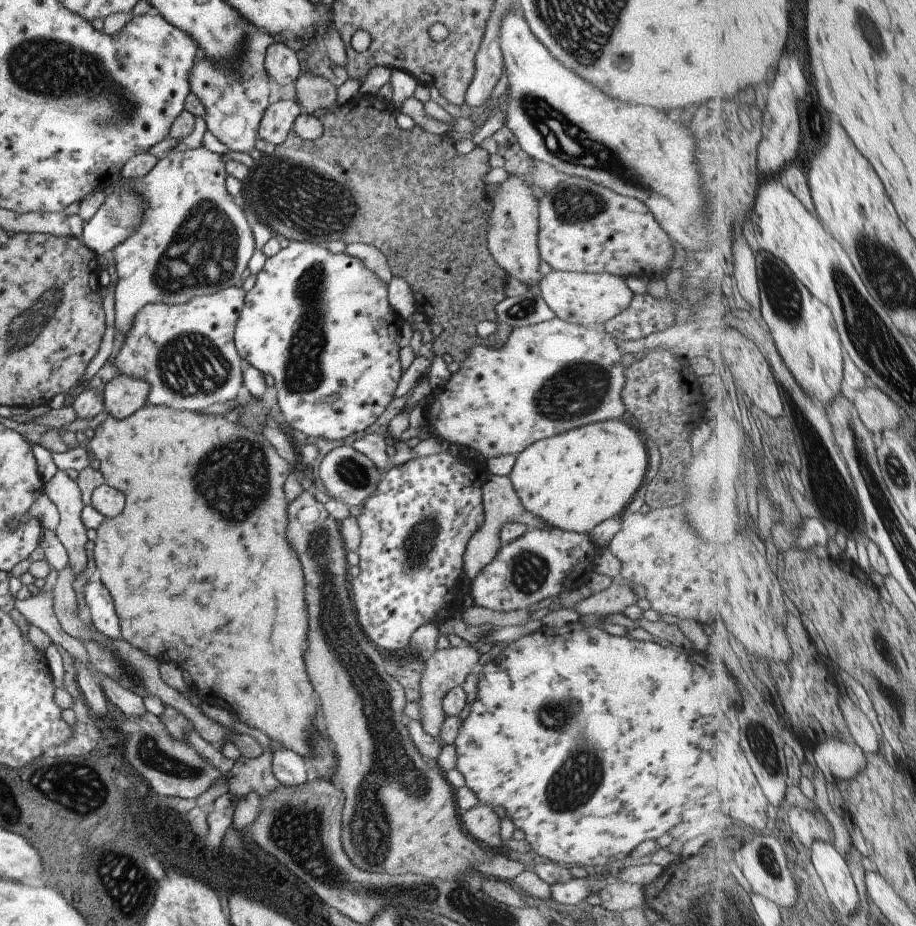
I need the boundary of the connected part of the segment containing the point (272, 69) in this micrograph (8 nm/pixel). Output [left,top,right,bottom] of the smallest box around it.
[263,42,302,87]

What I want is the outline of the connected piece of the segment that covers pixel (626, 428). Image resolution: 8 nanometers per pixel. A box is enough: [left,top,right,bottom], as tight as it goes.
[509,418,649,534]

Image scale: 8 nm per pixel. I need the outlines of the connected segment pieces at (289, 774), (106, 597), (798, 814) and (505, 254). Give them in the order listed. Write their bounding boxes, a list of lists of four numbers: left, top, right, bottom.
[[272,749,308,786],[84,582,121,640],[789,807,834,848],[486,176,543,286]]

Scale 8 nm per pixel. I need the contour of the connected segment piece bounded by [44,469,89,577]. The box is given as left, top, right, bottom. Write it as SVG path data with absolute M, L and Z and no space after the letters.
M57 470L54 476L44 482L44 494L52 500L59 512L59 524L56 528L58 540L65 546L74 576L86 570L86 549L89 541L87 528L82 524L81 512L85 506L78 483L63 470Z

